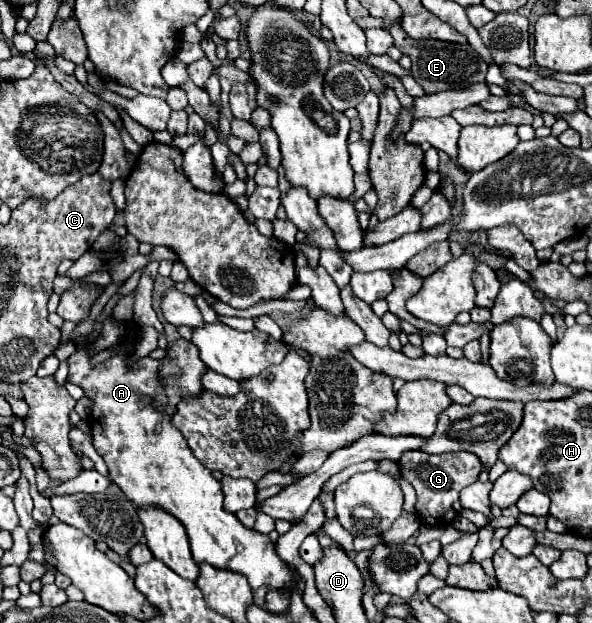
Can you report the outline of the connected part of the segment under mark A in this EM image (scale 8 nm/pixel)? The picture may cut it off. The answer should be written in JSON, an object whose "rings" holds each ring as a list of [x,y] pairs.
{"rings":[[[80,343],[78,351],[68,357],[68,381],[80,385],[84,393],[92,393],[94,397],[94,413],[90,417],[94,449],[106,461],[112,481],[138,507],[158,507],[174,515],[186,529],[192,559],[198,565],[208,563],[216,569],[242,573],[252,589],[264,585],[268,591],[294,593],[296,573],[278,557],[270,537],[244,527],[234,513],[224,509],[220,481],[200,465],[182,433],[170,425],[170,417],[154,411],[166,401],[164,389],[158,383],[158,361],[144,357],[130,369],[124,367],[124,361],[126,355],[116,355],[92,367],[86,343]]]}

